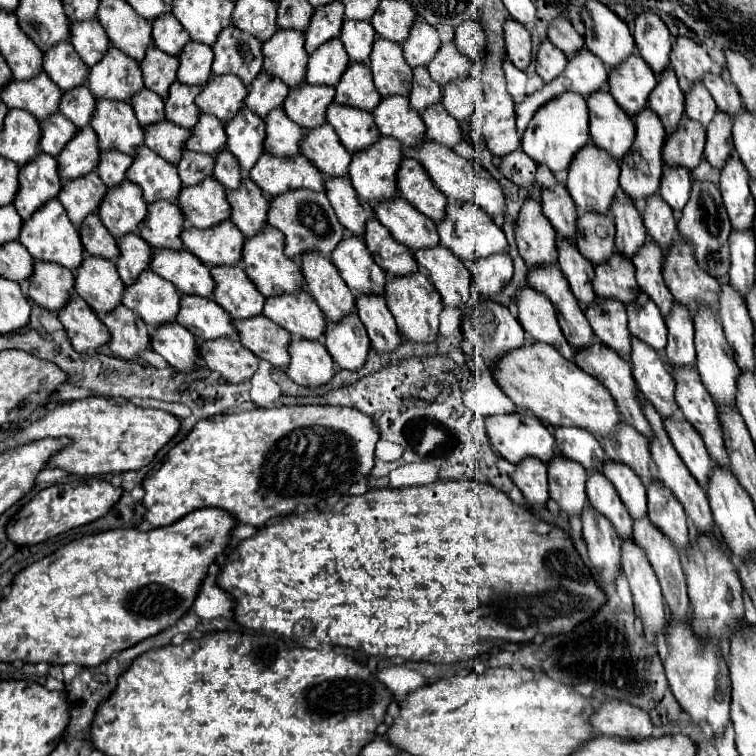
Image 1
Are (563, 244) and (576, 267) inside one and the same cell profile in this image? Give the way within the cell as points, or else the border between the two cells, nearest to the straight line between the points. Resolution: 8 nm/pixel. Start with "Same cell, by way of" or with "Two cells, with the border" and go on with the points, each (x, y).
Same cell, by way of (580, 263)

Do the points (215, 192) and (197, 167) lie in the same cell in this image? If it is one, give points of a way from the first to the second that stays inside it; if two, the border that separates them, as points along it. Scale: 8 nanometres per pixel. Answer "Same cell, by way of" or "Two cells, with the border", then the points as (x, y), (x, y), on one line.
Two cells, with the border (183, 187), (198, 185), (200, 182), (204, 181), (204, 178), (212, 176)

